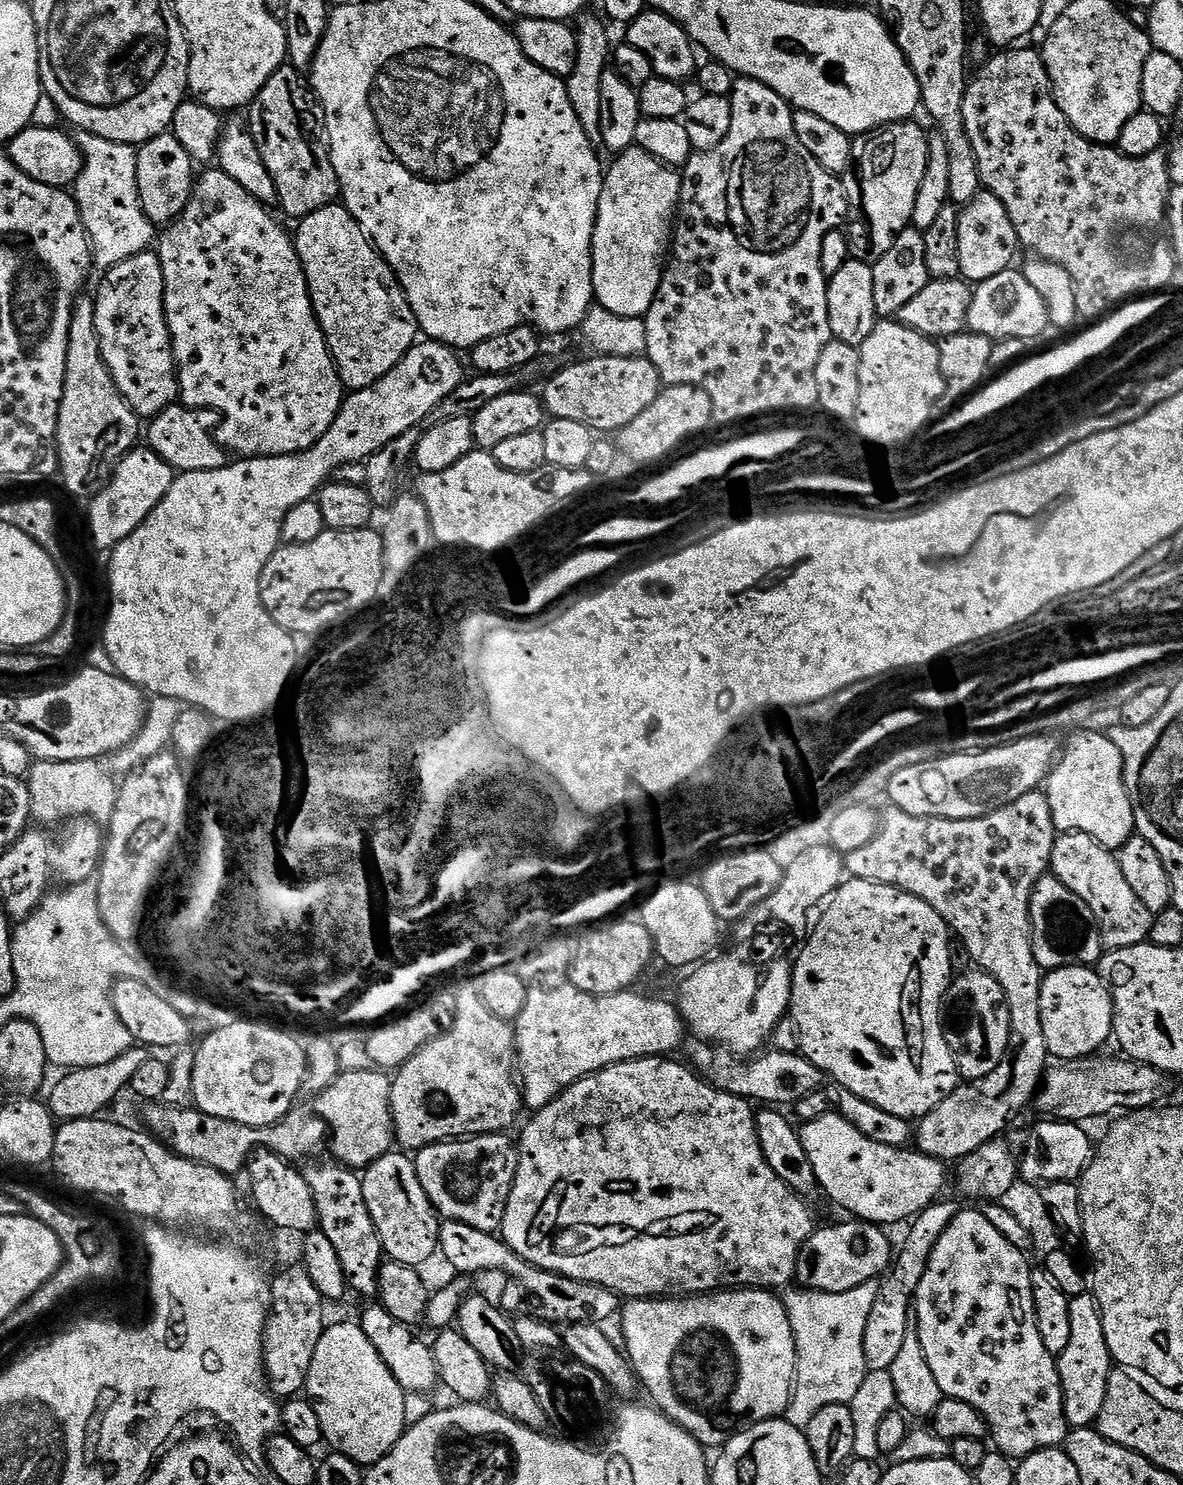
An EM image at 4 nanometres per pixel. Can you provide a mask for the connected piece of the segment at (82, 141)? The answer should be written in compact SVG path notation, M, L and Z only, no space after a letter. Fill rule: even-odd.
M77 131L74 139L80 148L80 153L84 155L84 169L74 185L76 205L82 214L88 242L92 246L93 265L97 269L107 270L118 266L118 262L126 262L126 258L134 258L134 254L149 251L157 239L158 228L150 218L146 218L142 210L142 202L138 198L137 149L131 144L110 142L89 132Z

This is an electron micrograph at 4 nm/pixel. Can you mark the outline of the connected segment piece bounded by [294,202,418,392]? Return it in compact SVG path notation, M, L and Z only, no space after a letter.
M343 203L327 204L322 210L314 210L314 214L304 217L295 227L296 253L306 274L312 308L316 311L320 328L328 340L328 348L332 351L332 361L336 363L340 381L348 392L374 386L374 382L398 366L400 359L418 340L414 310L406 298L404 287Z

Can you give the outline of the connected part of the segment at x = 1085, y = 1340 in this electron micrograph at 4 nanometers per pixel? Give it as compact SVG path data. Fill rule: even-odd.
M1091 1291L1083 1292L1080 1296L1071 1297L1068 1305L1070 1306L1070 1342L1066 1350L1062 1350L1056 1362L1064 1395L1064 1417L1068 1420L1069 1429L1090 1428L1095 1425L1098 1414L1102 1414L1102 1402L1106 1402L1106 1386L1110 1382L1114 1361L1110 1354L1110 1346L1106 1346L1106 1330L1102 1330L1102 1314L1095 1295Z

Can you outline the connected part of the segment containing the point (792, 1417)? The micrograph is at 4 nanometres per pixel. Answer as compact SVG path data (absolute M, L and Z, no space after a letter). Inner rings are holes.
M871 1280L854 1290L846 1290L842 1294L814 1292L799 1286L788 1290L793 1290L793 1292L783 1293L784 1309L790 1318L790 1326L796 1343L796 1383L792 1385L792 1400L788 1404L786 1413L788 1423L793 1424L795 1428L801 1430L808 1428L810 1418L814 1418L814 1414L818 1414L822 1406L851 1404L855 1394L861 1389L863 1379L869 1372L866 1356L863 1354L863 1334L880 1286L880 1280Z

